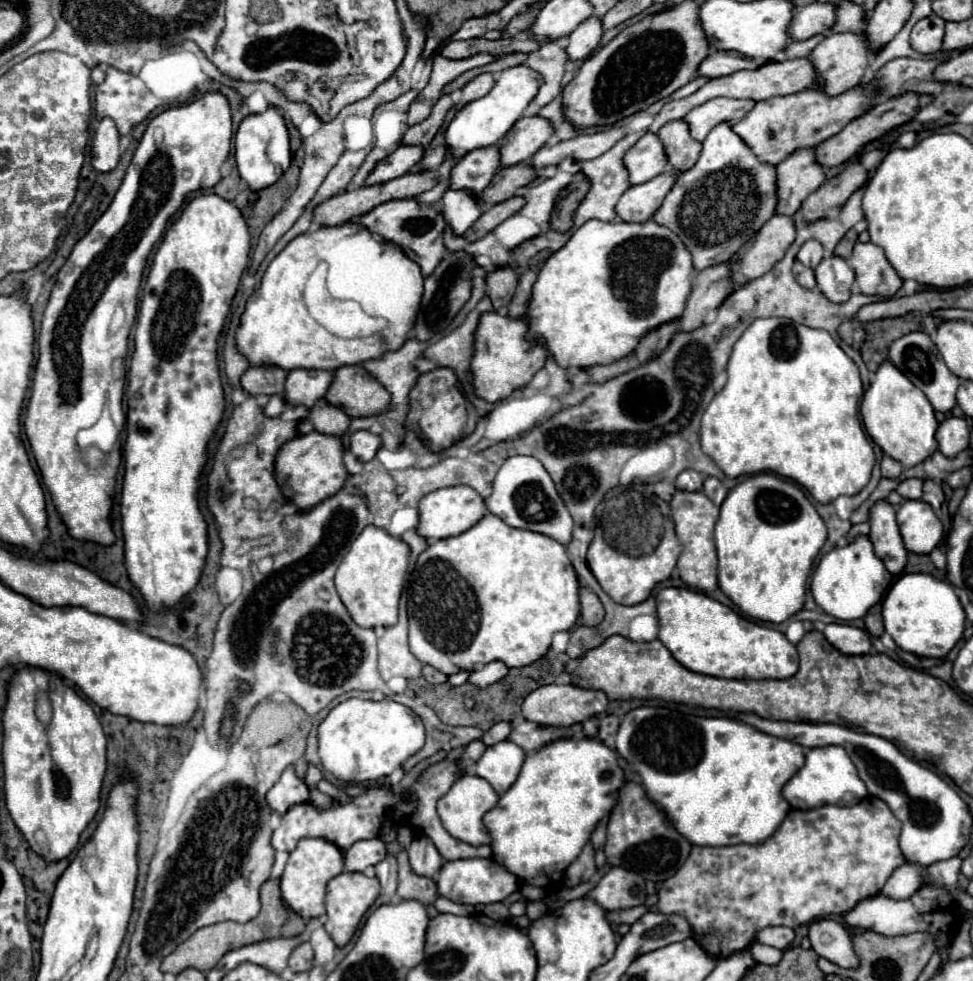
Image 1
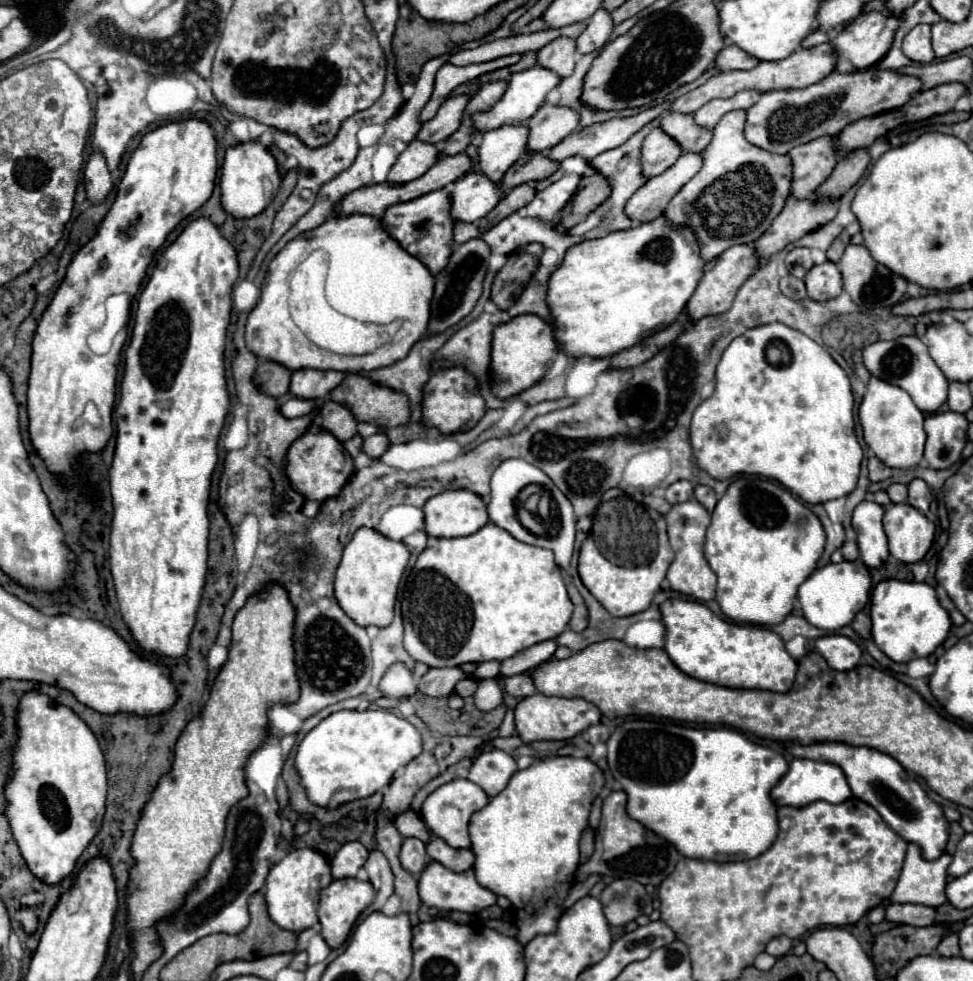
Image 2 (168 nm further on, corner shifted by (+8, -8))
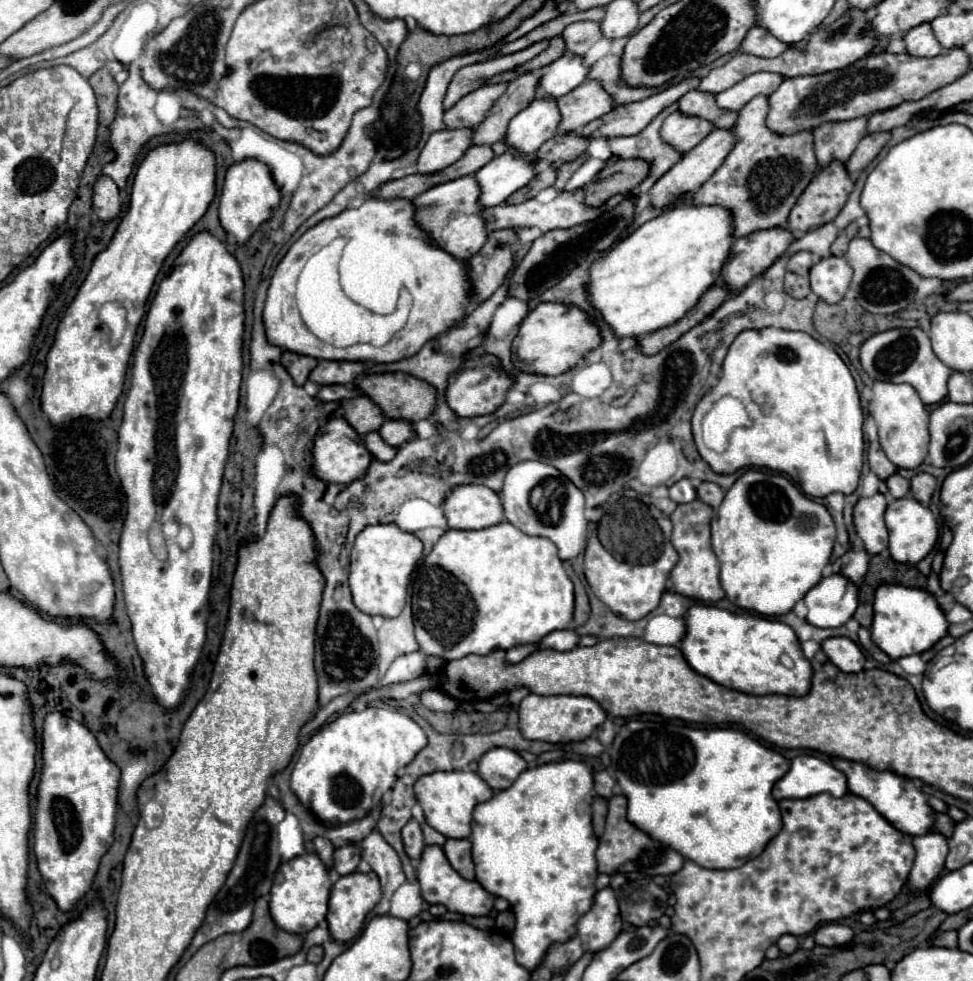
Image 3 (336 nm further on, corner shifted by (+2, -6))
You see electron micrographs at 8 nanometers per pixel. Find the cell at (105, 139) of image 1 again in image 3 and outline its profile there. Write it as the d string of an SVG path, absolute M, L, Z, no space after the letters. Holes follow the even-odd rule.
M108 175L98 177L98 181L96 181L96 185L94 185L92 207L94 207L94 213L96 213L102 221L110 221L110 219L114 219L114 217L120 213L118 187L116 187L116 183L114 183Z

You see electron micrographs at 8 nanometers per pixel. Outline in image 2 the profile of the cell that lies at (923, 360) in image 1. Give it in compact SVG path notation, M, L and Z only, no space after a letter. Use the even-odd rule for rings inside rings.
M904 335L894 341L876 341L864 347L862 361L864 361L864 367L870 371L870 375L910 393L912 401L924 413L938 411L938 407L946 401L948 379L944 377L940 367L928 355L928 347L916 335Z

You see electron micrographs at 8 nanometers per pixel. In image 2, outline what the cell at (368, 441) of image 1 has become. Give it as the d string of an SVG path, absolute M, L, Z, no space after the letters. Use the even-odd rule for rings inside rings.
M376 433L372 437L368 437L362 445L362 451L368 455L368 457L380 457L386 449L388 449L388 437L384 433Z

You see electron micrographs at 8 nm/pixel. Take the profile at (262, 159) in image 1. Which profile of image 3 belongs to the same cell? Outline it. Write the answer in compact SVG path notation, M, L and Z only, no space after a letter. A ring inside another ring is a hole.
M258 159L238 161L226 171L226 181L220 197L220 223L226 233L234 235L238 243L244 243L260 227L260 223L272 217L272 211L278 207L280 197L280 187L274 183L268 165Z

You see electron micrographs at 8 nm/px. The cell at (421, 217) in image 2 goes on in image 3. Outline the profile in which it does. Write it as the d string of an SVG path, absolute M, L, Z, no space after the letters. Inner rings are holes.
M472 175L436 185L412 201L416 207L414 221L422 231L428 233L428 237L440 249L450 253L454 259L466 261L474 253L480 251L480 247L484 245L484 241L488 237L488 231L486 231L484 221L480 217L482 207L478 205L478 195L480 195L480 189L478 189L478 183Z

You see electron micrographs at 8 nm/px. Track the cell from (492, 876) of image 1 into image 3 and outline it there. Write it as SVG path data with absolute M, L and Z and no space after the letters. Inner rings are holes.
M428 845L424 847L424 853L420 857L420 867L418 867L418 883L420 883L420 891L426 903L434 905L440 903L444 905L448 911L456 911L462 915L472 915L472 917L480 917L480 915L488 915L494 907L496 897L488 891L484 891L480 887L480 883L476 881L468 881L462 879L448 863L442 847L438 845Z

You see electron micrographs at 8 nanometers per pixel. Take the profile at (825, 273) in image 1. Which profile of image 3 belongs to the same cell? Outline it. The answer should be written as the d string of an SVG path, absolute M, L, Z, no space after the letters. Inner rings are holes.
M826 257L810 269L812 293L826 303L838 303L852 281L852 267L844 257Z

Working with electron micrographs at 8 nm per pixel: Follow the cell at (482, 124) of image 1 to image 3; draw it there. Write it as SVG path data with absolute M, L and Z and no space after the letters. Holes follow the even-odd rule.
M564 53L554 63L540 69L538 93L542 99L560 99L580 83L584 83L588 69L582 65L582 59L572 53Z

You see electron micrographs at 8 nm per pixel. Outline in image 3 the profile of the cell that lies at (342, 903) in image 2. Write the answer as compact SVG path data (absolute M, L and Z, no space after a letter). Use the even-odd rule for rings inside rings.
M354 871L350 875L340 877L334 883L332 893L330 893L330 901L328 901L326 921L328 921L330 935L336 941L350 941L350 939L354 939L360 933L366 915L374 909L374 905L380 901L381 897L381 887L378 879L376 879L376 873L360 873L360 871Z

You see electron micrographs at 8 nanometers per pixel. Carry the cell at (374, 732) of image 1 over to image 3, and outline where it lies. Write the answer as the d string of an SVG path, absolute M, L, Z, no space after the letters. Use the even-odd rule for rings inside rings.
M396 709L346 711L302 745L290 787L320 821L348 823L368 815L380 803L382 795L394 785L398 769L406 767L426 743L422 727Z

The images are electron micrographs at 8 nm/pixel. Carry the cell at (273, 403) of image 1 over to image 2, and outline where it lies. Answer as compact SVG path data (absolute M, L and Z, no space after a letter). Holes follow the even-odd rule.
M292 397L280 405L280 411L284 417L302 417L302 415L312 413L314 407L316 407L316 401L312 401L312 399Z

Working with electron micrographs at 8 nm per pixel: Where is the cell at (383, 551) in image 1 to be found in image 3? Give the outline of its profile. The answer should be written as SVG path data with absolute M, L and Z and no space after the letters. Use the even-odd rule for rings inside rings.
M368 525L360 535L356 537L356 543L352 547L350 555L350 591L352 591L352 601L354 605L364 611L366 615L382 615L382 617L396 617L400 615L404 603L406 603L406 587L415 571L418 561L422 557L422 541L414 537L414 533L400 531L396 525Z

